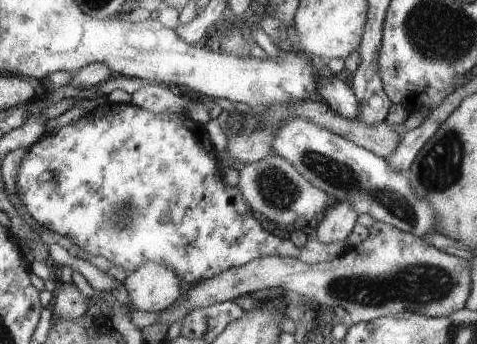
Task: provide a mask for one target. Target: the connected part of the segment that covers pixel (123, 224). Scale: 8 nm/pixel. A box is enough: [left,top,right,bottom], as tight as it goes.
[16,102,346,286]

